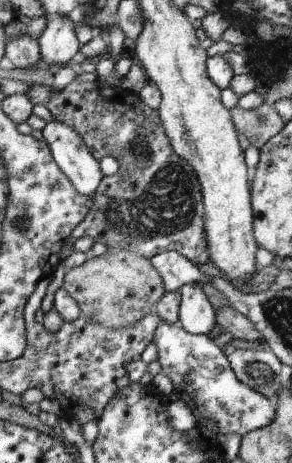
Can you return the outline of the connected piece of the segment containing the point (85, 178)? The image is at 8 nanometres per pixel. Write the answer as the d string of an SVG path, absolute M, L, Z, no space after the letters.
M54 119L45 124L42 135L58 166L75 183L77 191L93 198L104 175L100 161L89 151L76 126Z

